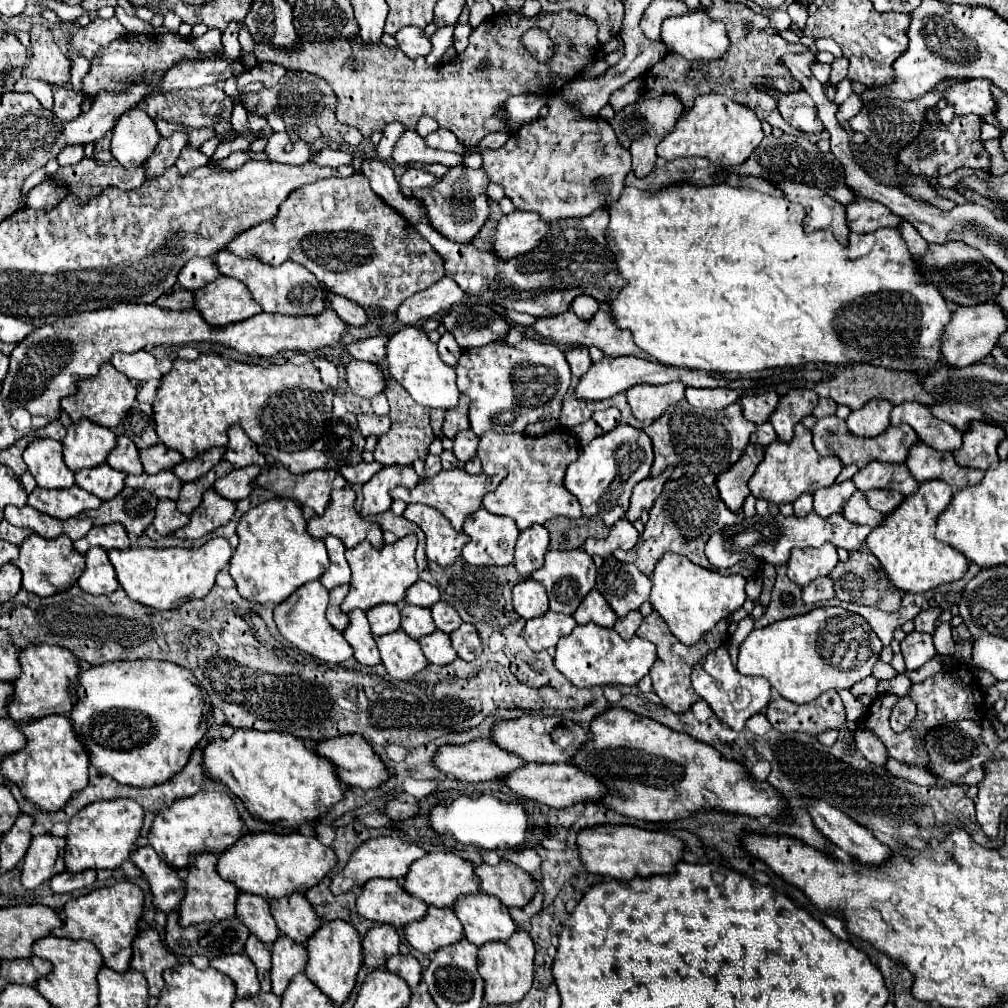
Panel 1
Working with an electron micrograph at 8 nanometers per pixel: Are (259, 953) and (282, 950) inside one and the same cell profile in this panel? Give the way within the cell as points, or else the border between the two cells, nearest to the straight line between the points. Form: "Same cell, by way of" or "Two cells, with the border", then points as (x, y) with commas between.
Two cells, with the border (270, 946), (272, 958), (272, 968), (270, 973), (272, 982), (272, 993)

